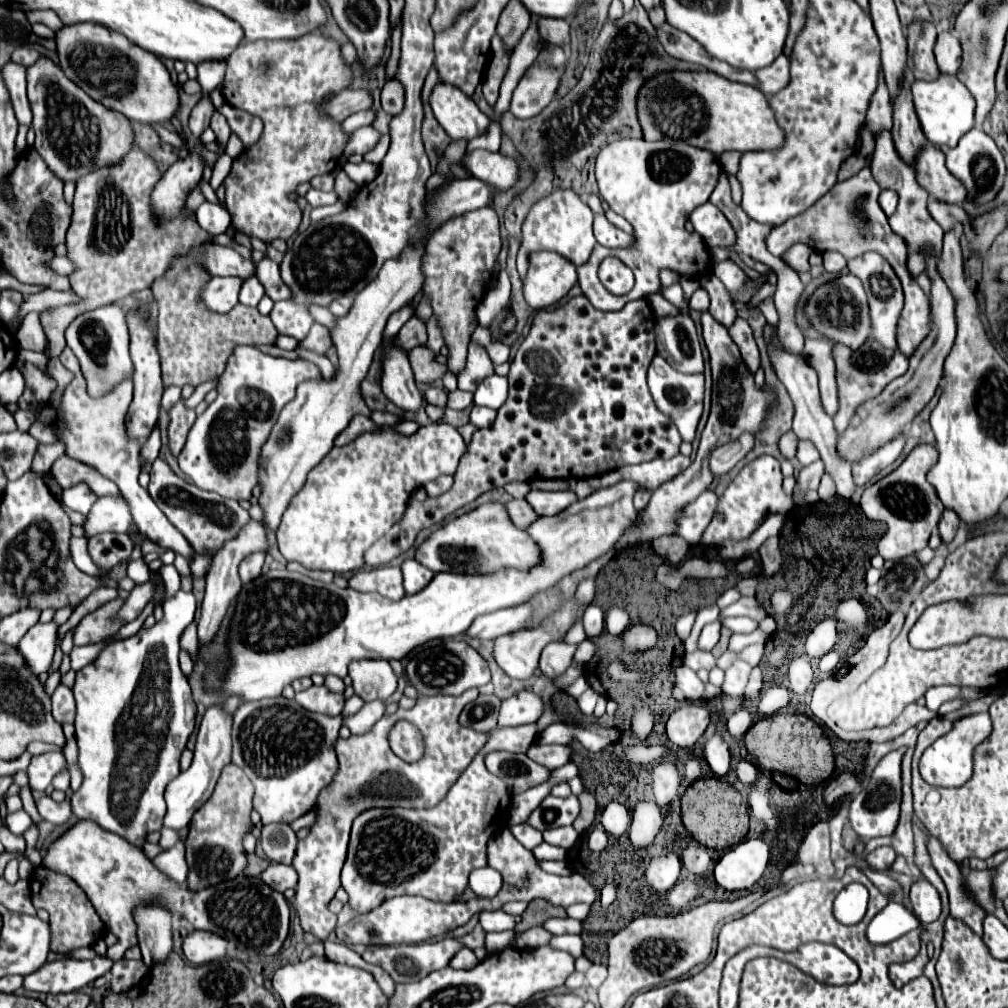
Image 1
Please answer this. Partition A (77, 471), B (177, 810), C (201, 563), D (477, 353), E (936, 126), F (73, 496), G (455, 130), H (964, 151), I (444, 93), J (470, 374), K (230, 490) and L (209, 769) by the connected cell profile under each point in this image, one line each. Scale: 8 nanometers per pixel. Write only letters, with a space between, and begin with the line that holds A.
A
B L
C
D J
E
F
G I
H
K

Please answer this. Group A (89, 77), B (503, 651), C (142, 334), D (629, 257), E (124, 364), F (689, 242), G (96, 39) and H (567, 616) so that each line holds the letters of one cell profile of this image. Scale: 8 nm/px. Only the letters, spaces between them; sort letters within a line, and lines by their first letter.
A G
B H
C
D F
E

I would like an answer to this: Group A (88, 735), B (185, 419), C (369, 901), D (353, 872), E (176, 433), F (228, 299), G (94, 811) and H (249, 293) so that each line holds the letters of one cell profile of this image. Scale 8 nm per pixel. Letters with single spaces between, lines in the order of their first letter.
A G
B E
C D
F
H

